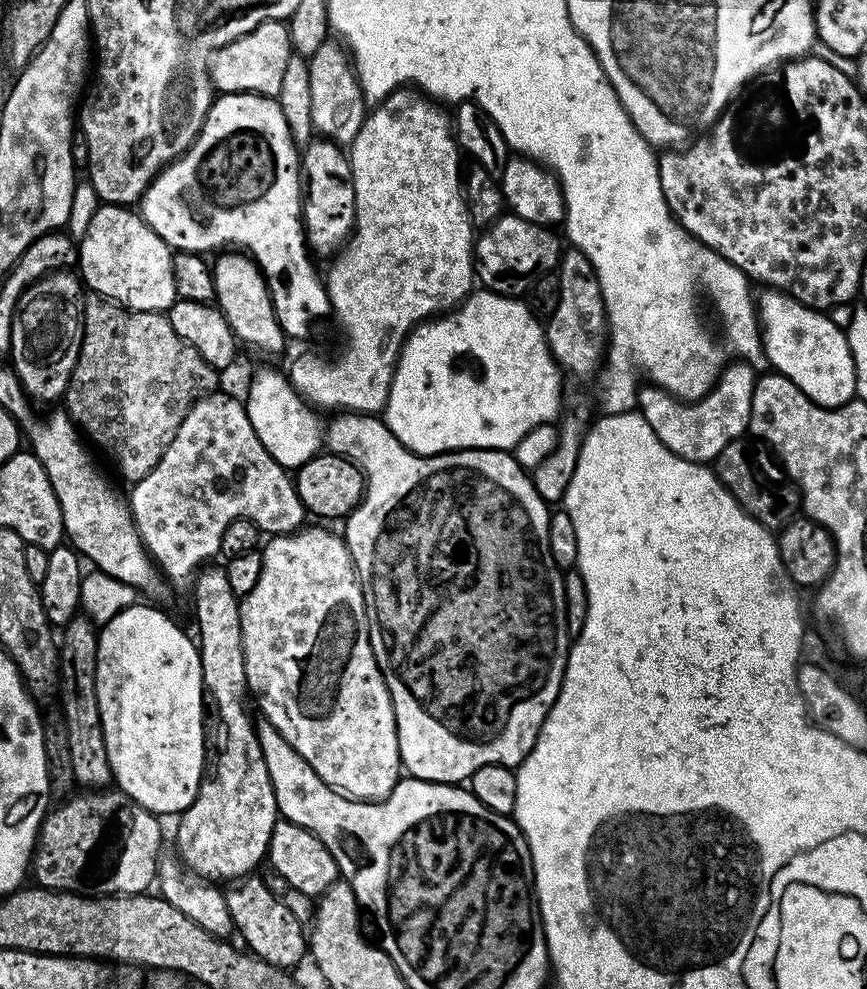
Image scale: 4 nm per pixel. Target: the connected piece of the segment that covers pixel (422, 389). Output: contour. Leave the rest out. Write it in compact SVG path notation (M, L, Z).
M476 290L459 308L417 324L408 333L396 360L382 419L402 446L420 456L462 448L512 450L534 426L553 423L561 415L560 380L560 365L548 348L545 325L527 303L515 296Z

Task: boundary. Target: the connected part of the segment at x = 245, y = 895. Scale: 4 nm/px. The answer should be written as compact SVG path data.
M249 874L247 876L241 876L239 880L231 881L227 885L226 891L224 892L224 897L226 898L226 906L230 910L230 918L232 919L232 926L233 929L238 933L240 932L240 936L242 939L245 940L248 945L246 945L247 951L251 953L251 955L254 955L258 957L259 960L265 960L268 964L273 964L275 968L279 968L281 970L292 970L292 967L295 966L296 963L299 962L300 959L305 959L306 956L306 928L304 925L304 928L302 925L300 925L300 920L298 917L295 916L294 913L291 912L290 909L287 908L286 905L283 904L282 901L279 900L278 897L275 896L274 893L272 893L272 888L270 885L267 884L264 880L259 880L259 875L256 874Z

